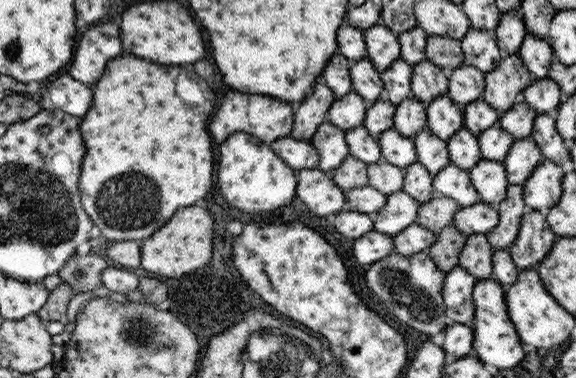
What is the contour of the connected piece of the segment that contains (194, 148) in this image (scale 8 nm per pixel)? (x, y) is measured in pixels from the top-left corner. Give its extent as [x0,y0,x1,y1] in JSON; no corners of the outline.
[78,55,216,244]

